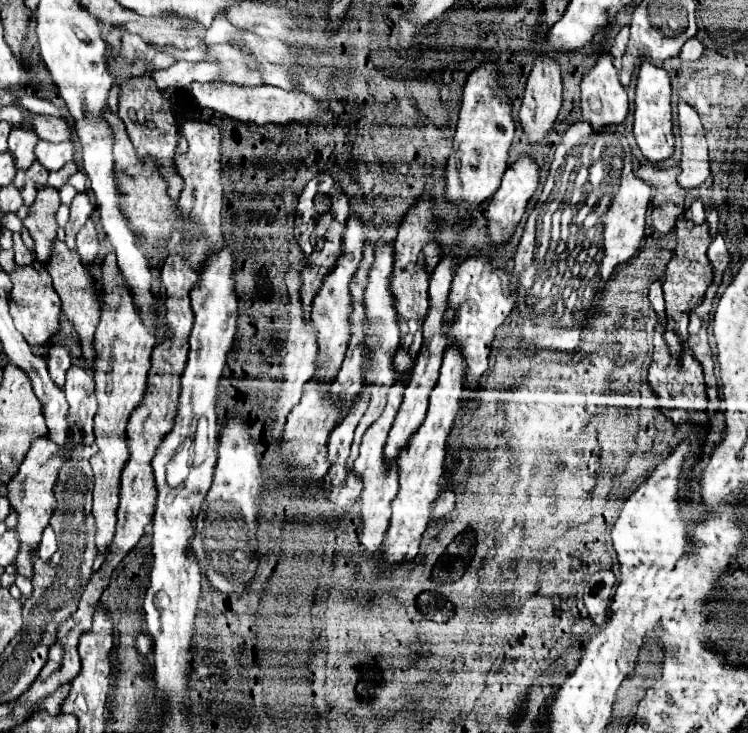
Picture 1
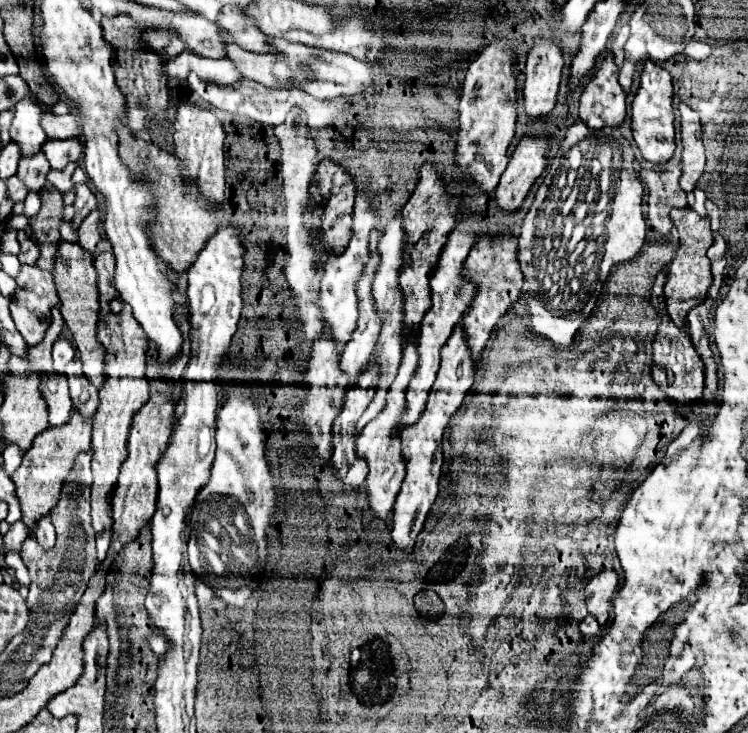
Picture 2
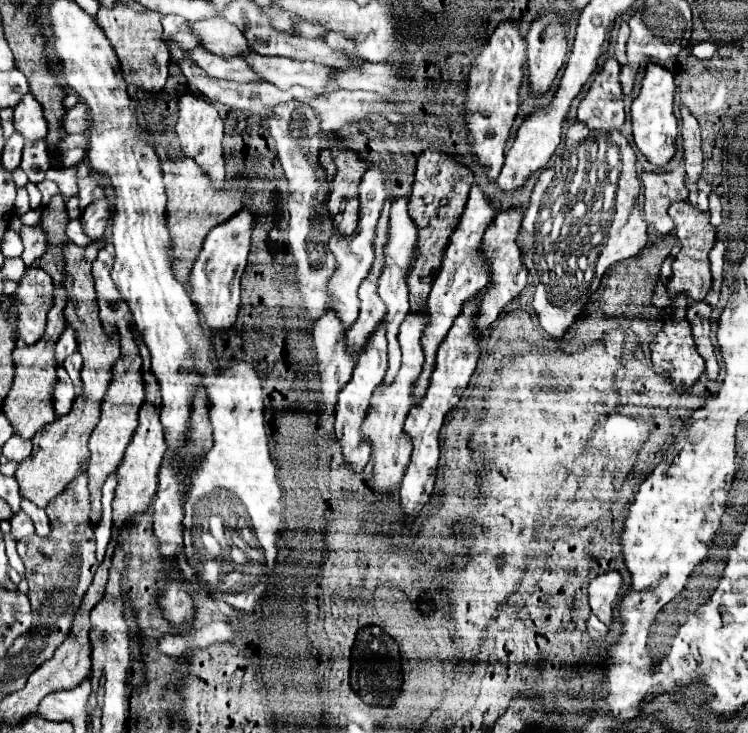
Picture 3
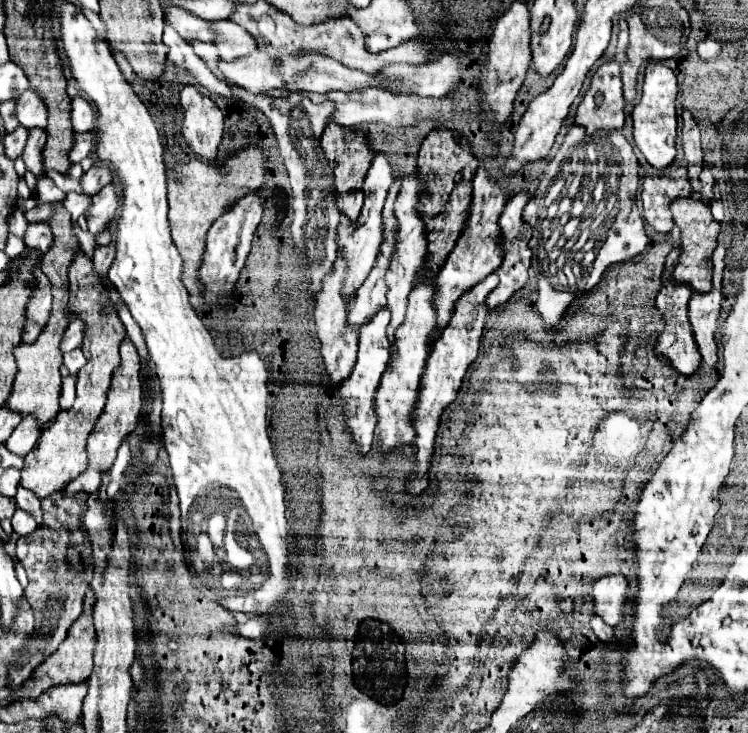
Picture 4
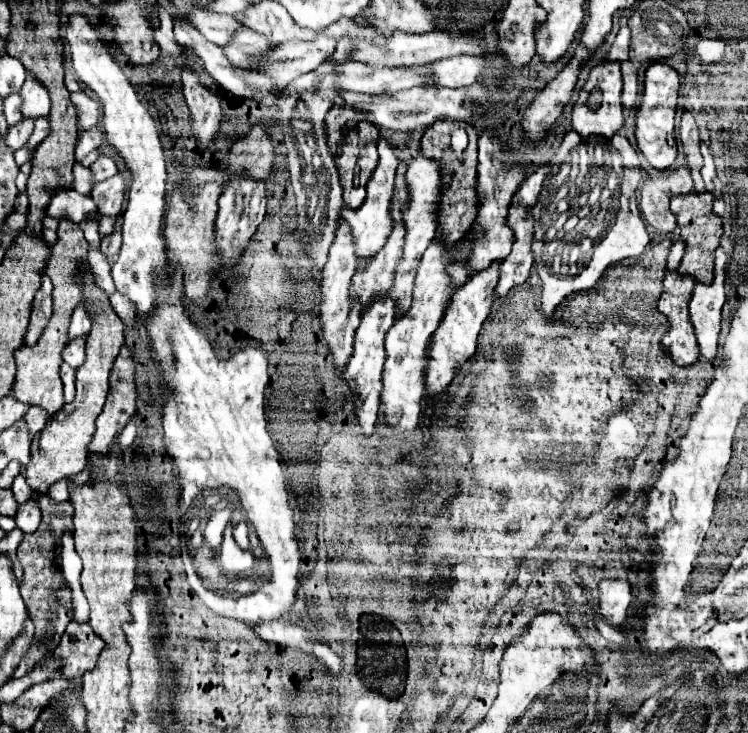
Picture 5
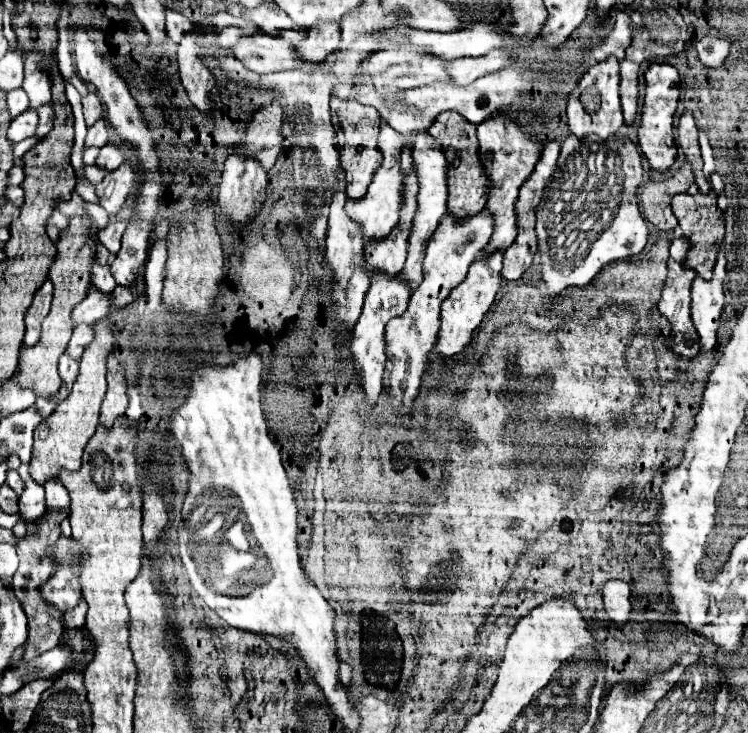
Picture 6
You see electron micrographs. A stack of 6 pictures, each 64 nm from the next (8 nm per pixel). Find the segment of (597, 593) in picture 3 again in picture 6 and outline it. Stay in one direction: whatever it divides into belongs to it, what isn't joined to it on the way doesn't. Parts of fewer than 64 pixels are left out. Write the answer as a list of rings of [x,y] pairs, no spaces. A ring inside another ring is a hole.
[[[610,580],[604,584],[604,608],[608,612],[610,622],[624,626],[630,620],[632,602],[630,602],[630,586],[622,580]]]

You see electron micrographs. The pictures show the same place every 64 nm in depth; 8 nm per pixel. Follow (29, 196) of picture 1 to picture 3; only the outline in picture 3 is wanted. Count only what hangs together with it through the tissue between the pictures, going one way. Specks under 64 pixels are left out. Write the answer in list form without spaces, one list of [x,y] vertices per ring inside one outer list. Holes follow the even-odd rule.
[[[40,140],[40,144],[26,144],[24,152],[22,152],[20,166],[28,174],[30,182],[34,182],[34,184],[42,182],[46,170],[50,168],[50,158],[48,158],[46,142]]]

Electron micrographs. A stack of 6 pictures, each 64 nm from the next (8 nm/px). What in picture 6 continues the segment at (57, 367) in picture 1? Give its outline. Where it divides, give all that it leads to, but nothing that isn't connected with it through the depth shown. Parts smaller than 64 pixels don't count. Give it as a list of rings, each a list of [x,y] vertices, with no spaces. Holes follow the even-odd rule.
[[[96,286],[90,288],[86,300],[82,300],[76,308],[74,308],[74,324],[80,322],[98,322],[102,318],[108,316],[110,308],[112,308],[112,292],[102,292]]]

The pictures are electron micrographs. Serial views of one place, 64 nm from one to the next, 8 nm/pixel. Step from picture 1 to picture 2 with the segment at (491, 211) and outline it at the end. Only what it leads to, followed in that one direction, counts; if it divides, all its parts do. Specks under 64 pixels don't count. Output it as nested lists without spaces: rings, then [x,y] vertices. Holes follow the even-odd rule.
[[[526,134],[516,144],[510,162],[500,176],[500,184],[494,192],[502,210],[520,208],[530,186],[548,166],[548,154],[556,136],[552,134]]]

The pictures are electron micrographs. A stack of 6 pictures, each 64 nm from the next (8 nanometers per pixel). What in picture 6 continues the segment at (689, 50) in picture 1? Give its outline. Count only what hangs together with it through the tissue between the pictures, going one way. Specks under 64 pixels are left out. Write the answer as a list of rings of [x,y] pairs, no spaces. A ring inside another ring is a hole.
[[[702,38],[696,44],[698,50],[698,58],[704,66],[708,68],[720,68],[730,52],[730,42],[722,40],[722,38]]]

